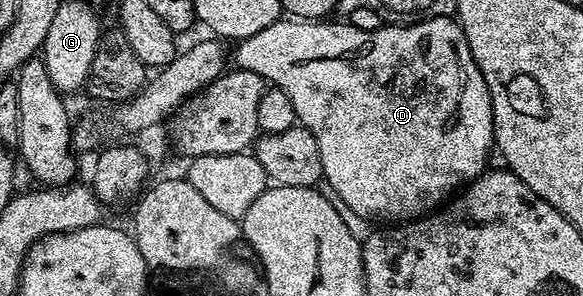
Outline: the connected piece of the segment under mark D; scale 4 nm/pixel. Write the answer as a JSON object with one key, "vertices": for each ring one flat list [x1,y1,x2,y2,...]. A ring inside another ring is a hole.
{"vertices":[[428,17,425,21,398,23,402,25,384,23,376,31,360,31,360,27,352,27,343,22,341,25,338,21,330,20,334,19,280,19,272,23,272,27,264,27,264,31,256,31,256,35,237,42,233,46,234,51,232,49,233,64,239,69,247,69,260,75,263,81,282,89,288,99,292,99,292,107,296,107,298,116,297,124,307,129,312,139,316,139,316,147,320,147,320,163,325,184,330,184,329,192,347,210,350,208,358,217,378,221,374,223,405,223,439,208,455,190,469,185,484,172,490,149,492,153,495,148,492,99,488,95,484,75,480,75,480,67,476,67,472,59,472,51,464,39,464,31,457,20,450,17]]}

